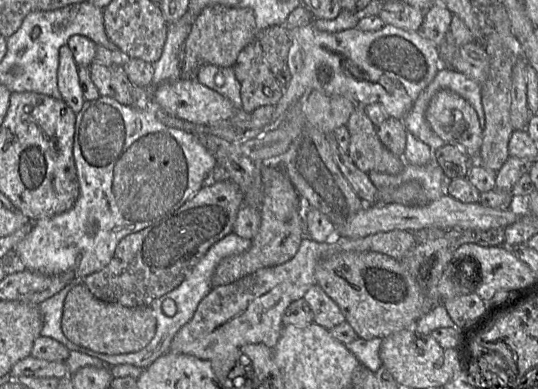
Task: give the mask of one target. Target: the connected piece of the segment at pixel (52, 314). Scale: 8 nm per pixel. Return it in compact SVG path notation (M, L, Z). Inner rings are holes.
M77 281L70 282L58 293L37 305L43 318L41 336L50 337L62 343L70 351L76 352L77 350L84 351L84 347L78 346L66 338L61 328L61 319L63 314L64 300L68 292L77 283Z

